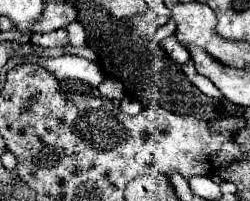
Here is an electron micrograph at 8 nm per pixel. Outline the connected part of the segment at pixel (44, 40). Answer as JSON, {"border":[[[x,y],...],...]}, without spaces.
{"border":[[[58,30],[52,34],[34,34],[30,38],[32,44],[42,46],[42,48],[58,48],[58,46],[68,46],[68,32],[66,30]]]}

